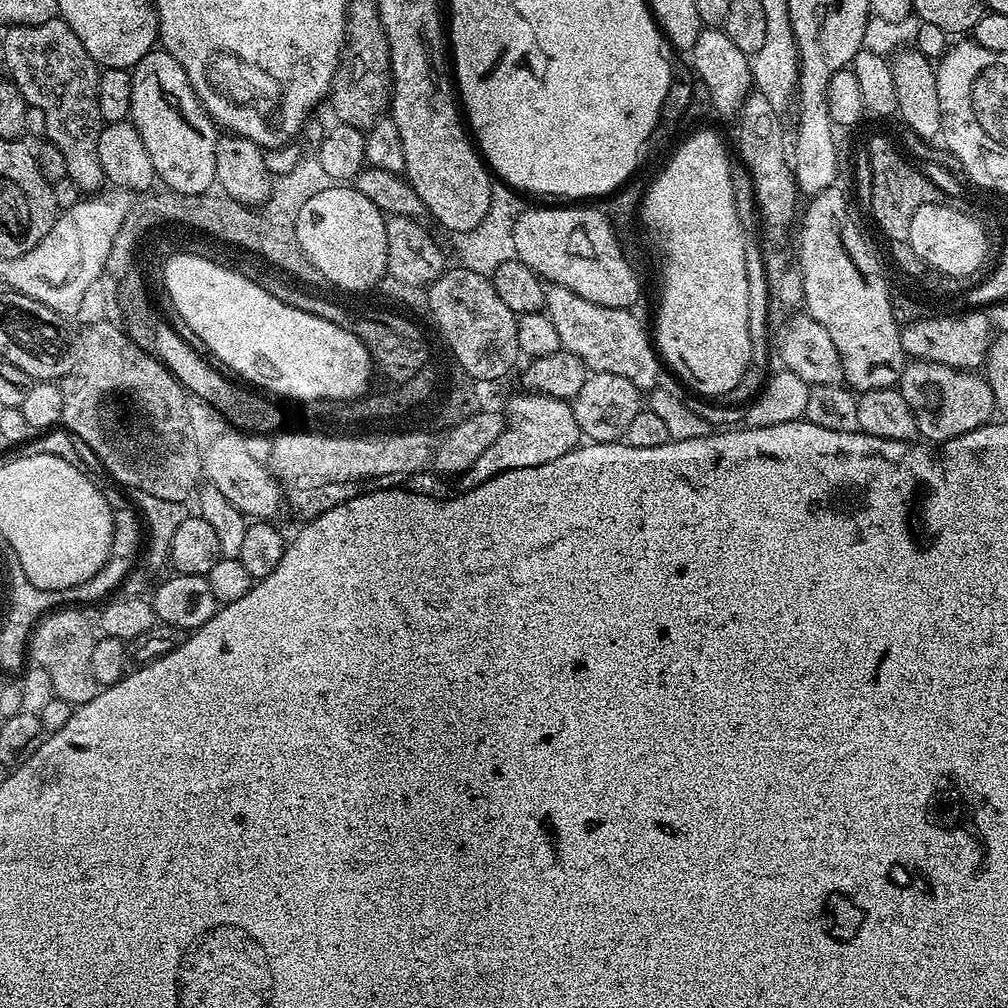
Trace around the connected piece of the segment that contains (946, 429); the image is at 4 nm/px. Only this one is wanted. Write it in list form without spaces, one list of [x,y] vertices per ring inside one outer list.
[[[912,360],[905,363],[898,385],[902,398],[914,410],[917,433],[925,441],[939,442],[958,438],[980,428],[993,419],[996,412],[994,394],[983,375],[963,368],[951,368],[942,362]]]

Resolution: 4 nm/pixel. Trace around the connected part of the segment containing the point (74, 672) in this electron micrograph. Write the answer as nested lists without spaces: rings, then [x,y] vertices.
[[[64,606],[49,612],[33,628],[32,639],[27,647],[31,663],[50,674],[50,682],[54,682],[55,699],[65,700],[73,706],[90,702],[102,687],[98,678],[94,678],[93,669],[94,646],[98,636],[93,621],[91,624],[80,612],[83,611],[76,606]]]

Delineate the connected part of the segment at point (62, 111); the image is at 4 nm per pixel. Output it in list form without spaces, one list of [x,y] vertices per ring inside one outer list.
[[[59,18],[41,24],[17,24],[7,29],[2,39],[5,42],[5,69],[7,75],[18,86],[24,101],[45,111],[44,136],[60,151],[64,159],[67,179],[73,180],[81,193],[92,194],[105,187],[102,162],[98,162],[98,134],[105,122],[98,110],[98,82],[101,69],[96,61],[86,54],[86,46],[78,42],[78,34]]]

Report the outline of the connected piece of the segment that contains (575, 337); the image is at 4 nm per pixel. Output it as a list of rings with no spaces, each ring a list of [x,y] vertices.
[[[549,285],[545,293],[544,312],[557,327],[561,349],[576,354],[585,362],[589,371],[621,374],[624,378],[630,378],[642,392],[650,392],[658,386],[654,378],[656,365],[661,359],[650,334],[642,334],[634,318],[624,314],[624,308],[604,307],[594,302],[586,302],[573,291],[556,285]]]

